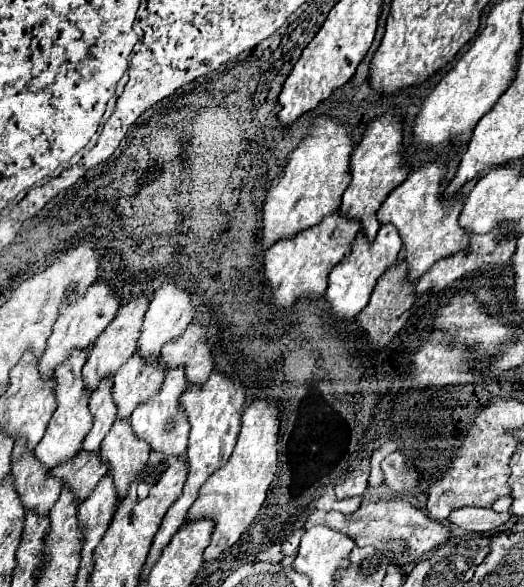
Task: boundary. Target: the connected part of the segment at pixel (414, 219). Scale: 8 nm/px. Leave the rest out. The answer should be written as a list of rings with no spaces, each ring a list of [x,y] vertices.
[[[444,161],[424,163],[420,169],[408,175],[408,179],[386,197],[382,207],[378,209],[378,223],[392,223],[402,237],[404,243],[404,265],[408,269],[408,281],[416,283],[434,263],[456,255],[468,245],[468,233],[460,229],[458,215],[462,203],[458,199],[444,199],[440,195],[440,181],[444,179],[446,165]]]

